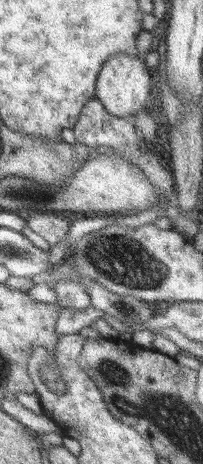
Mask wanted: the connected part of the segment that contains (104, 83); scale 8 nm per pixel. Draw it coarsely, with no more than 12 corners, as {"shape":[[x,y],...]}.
{"shape":[[118,53],[99,71],[95,98],[132,120],[155,90],[142,55]]}

